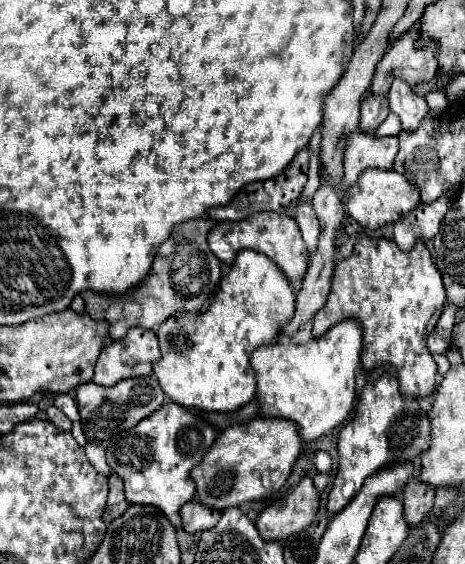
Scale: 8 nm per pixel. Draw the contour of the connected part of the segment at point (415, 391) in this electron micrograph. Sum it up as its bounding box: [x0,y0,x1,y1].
[312,232,446,398]

